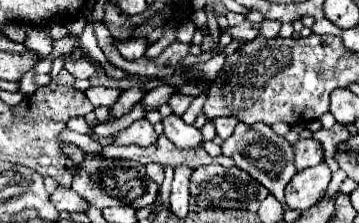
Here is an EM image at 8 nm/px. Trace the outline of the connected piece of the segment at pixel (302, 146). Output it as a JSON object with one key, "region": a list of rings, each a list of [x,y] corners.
{"region":[[[299,139],[293,143],[295,149],[295,169],[303,171],[307,167],[315,167],[323,161],[323,149],[315,139]]]}

